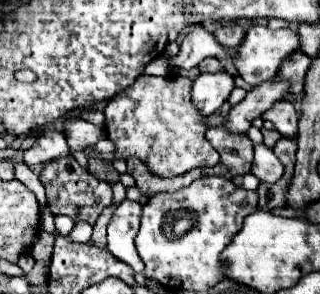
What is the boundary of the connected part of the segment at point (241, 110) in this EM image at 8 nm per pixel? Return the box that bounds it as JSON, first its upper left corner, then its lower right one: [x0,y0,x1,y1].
[224,81,288,133]

